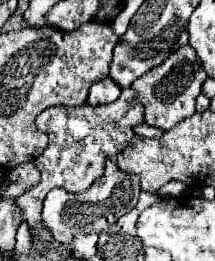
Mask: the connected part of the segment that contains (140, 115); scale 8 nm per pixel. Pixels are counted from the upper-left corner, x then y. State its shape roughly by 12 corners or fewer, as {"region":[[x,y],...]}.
{"region":[[132,87],[112,105],[50,107],[40,183],[16,199],[42,227],[54,187],[86,191],[144,121]]}

